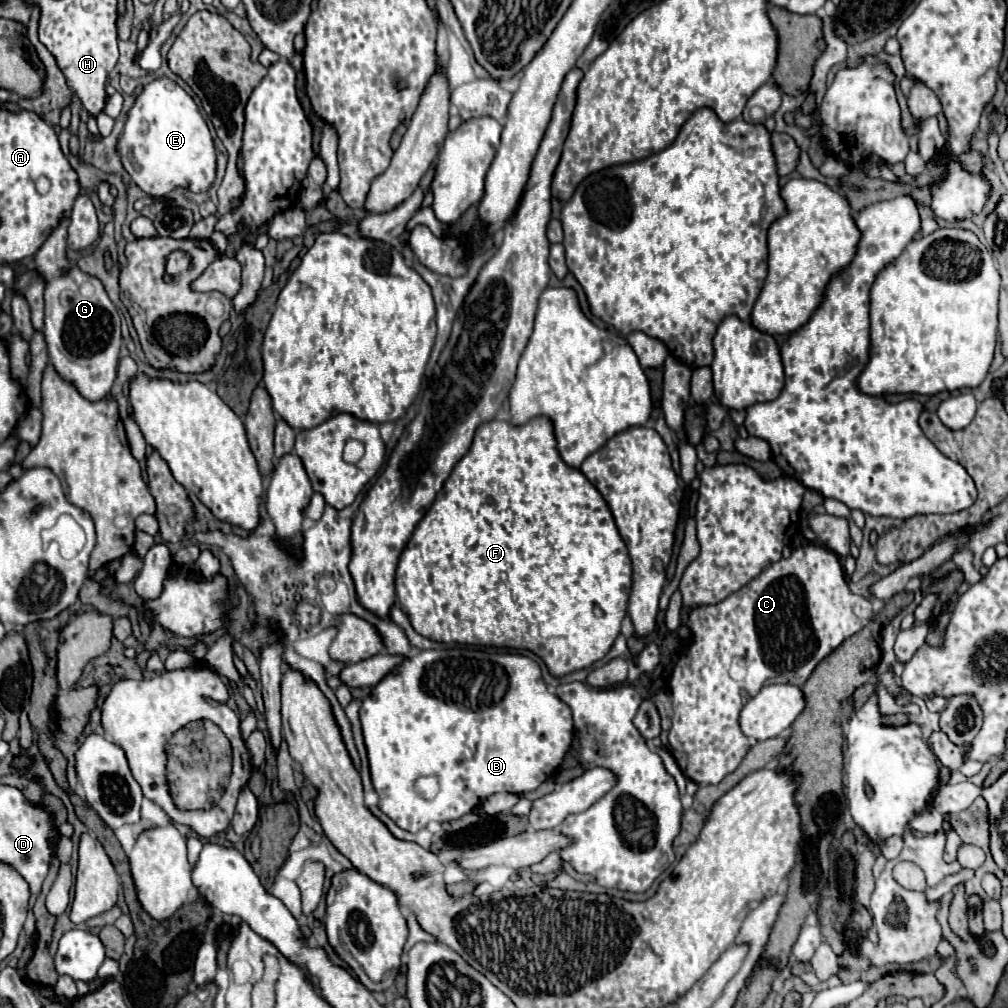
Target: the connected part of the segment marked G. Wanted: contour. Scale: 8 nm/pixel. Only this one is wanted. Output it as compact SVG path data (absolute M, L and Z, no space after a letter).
M68 219L54 229L44 245L34 255L34 271L44 279L44 337L48 343L50 363L66 381L72 381L78 391L90 399L102 399L114 385L118 353L120 353L120 315L100 279L78 269L66 253Z

